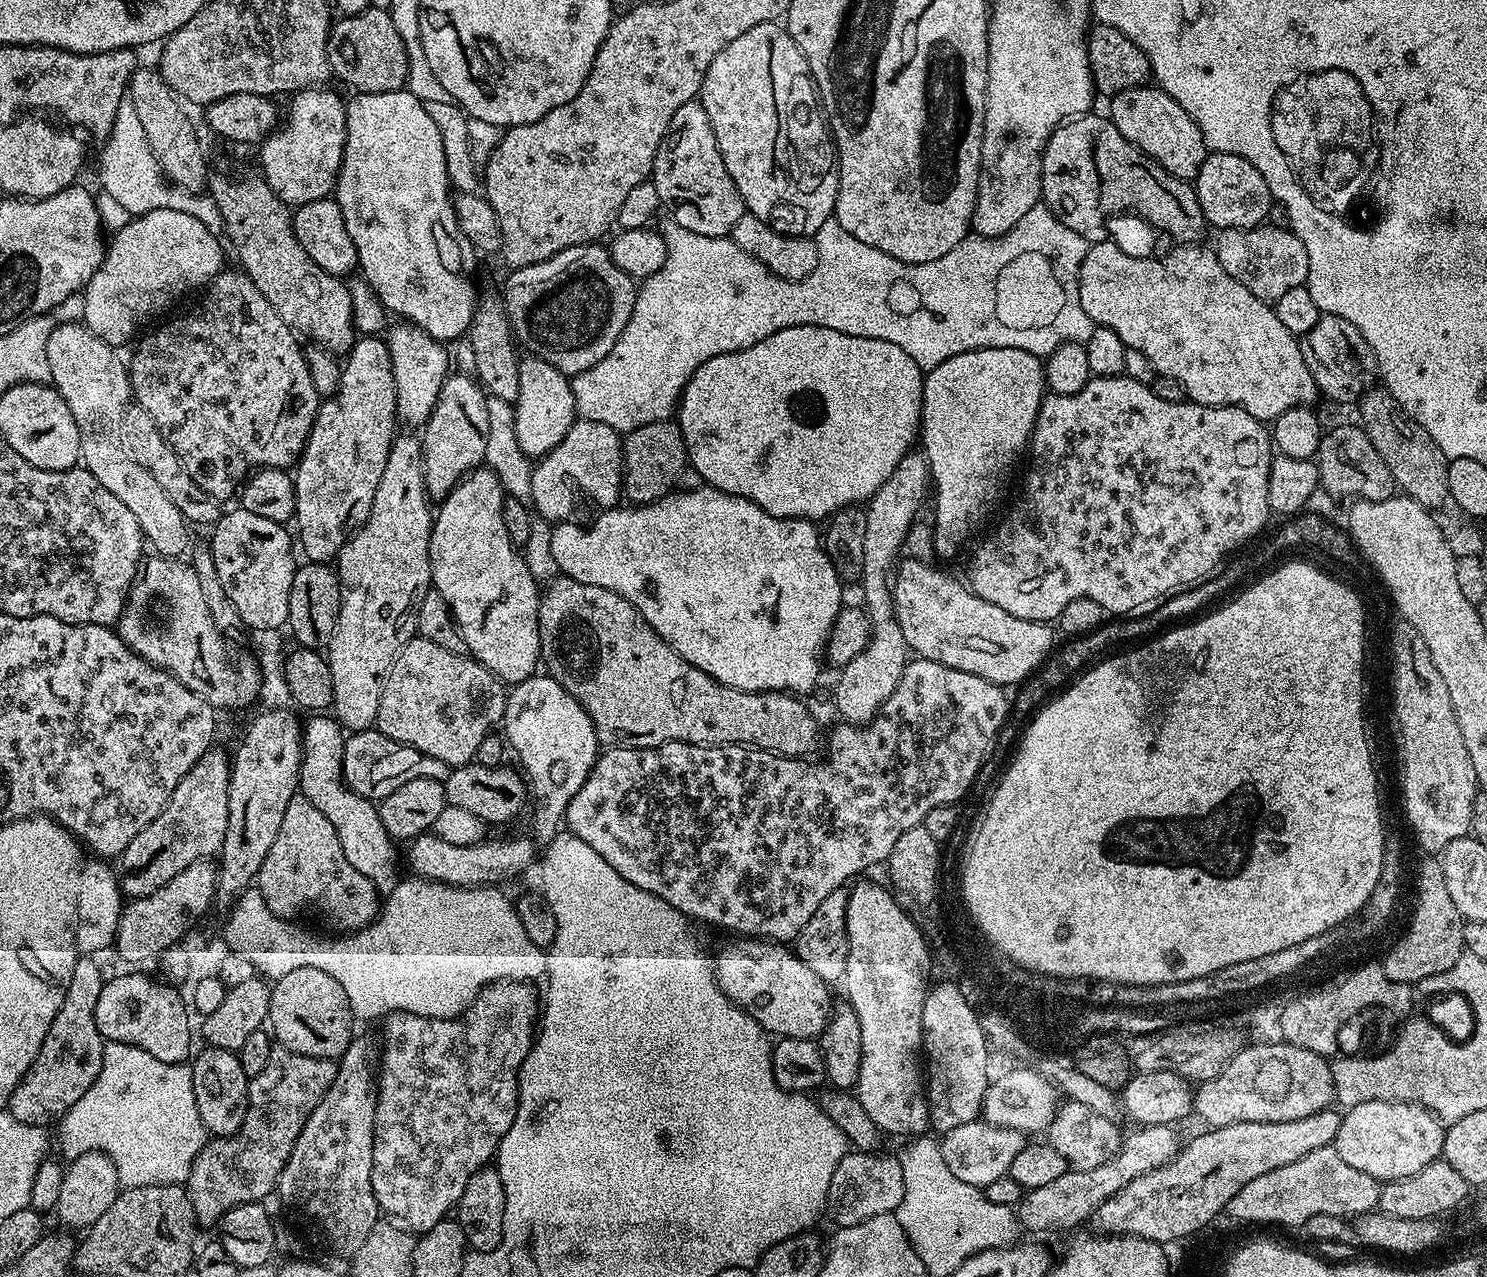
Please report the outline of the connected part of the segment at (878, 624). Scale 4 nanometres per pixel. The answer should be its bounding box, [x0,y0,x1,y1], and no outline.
[836,450,930,726]

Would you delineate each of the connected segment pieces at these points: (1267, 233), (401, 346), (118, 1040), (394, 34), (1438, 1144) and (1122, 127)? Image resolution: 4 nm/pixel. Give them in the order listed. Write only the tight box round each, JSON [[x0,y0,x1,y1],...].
[[1214,226,1310,302],[386,322,450,426],[94,970,193,1064],[328,7,407,92],[1334,1102,1446,1182],[1110,86,1209,181]]

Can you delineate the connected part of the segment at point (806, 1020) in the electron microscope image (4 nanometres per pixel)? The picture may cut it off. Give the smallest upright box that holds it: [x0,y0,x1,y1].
[714,938,834,1040]

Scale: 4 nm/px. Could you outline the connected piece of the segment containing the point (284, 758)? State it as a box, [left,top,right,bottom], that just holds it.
[216,708,303,901]

